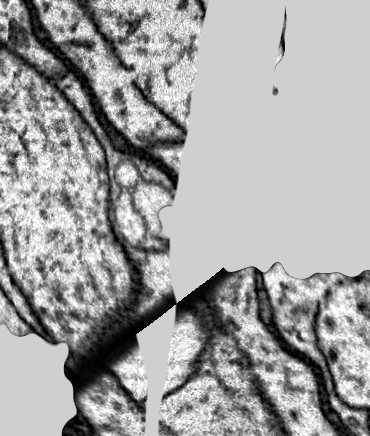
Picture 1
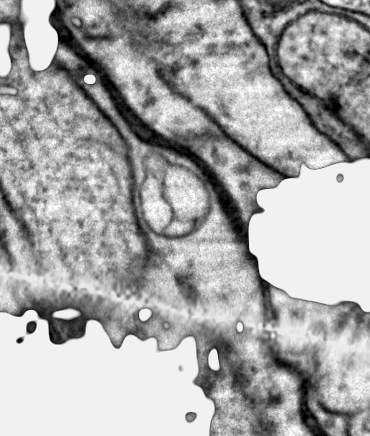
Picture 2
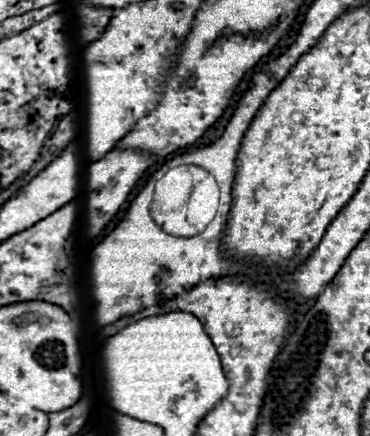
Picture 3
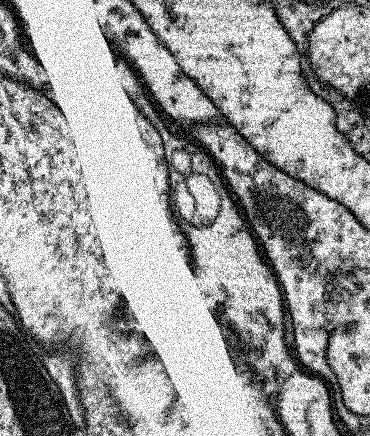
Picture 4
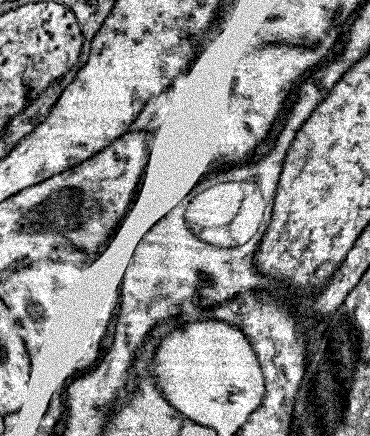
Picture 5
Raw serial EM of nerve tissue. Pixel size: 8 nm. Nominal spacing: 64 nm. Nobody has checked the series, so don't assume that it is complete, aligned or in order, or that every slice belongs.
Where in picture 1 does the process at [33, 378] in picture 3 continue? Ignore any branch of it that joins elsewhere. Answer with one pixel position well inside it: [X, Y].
[368, 344]

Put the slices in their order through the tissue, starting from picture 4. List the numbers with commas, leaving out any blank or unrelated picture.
4, 1, 2, 5, 3

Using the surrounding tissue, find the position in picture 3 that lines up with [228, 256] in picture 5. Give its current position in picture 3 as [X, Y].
[187, 248]

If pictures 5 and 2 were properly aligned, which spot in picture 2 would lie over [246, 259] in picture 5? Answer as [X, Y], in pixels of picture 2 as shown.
[151, 250]

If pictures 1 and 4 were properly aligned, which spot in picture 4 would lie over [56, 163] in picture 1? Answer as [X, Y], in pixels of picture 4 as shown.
[54, 171]

